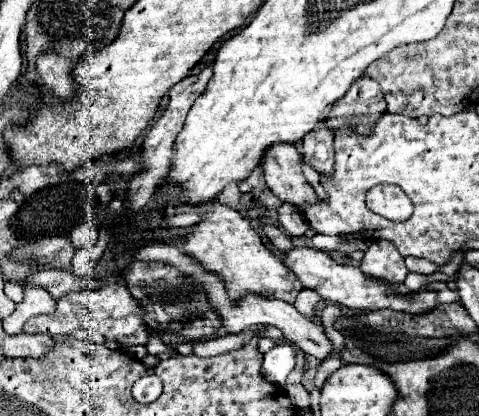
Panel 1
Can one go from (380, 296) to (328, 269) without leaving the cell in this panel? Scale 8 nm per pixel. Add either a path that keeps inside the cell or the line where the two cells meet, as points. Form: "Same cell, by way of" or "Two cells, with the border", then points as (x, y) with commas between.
Same cell, by way of (367, 302), (357, 293)

